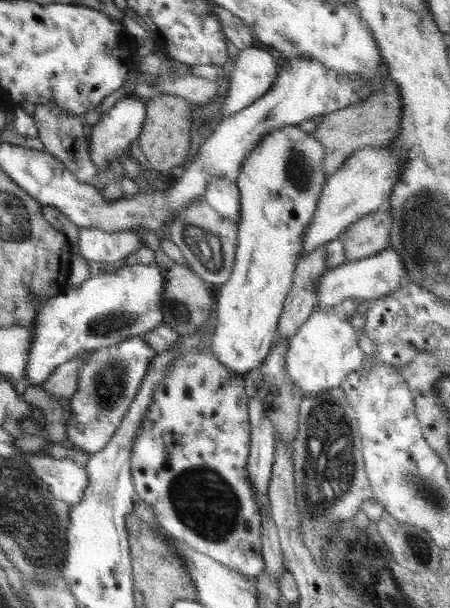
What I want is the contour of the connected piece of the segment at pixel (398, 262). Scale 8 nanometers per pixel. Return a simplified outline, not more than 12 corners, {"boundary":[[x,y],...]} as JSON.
{"boundary":[[400,253],[329,269],[316,282],[316,309],[348,298],[375,300],[407,283]]}

